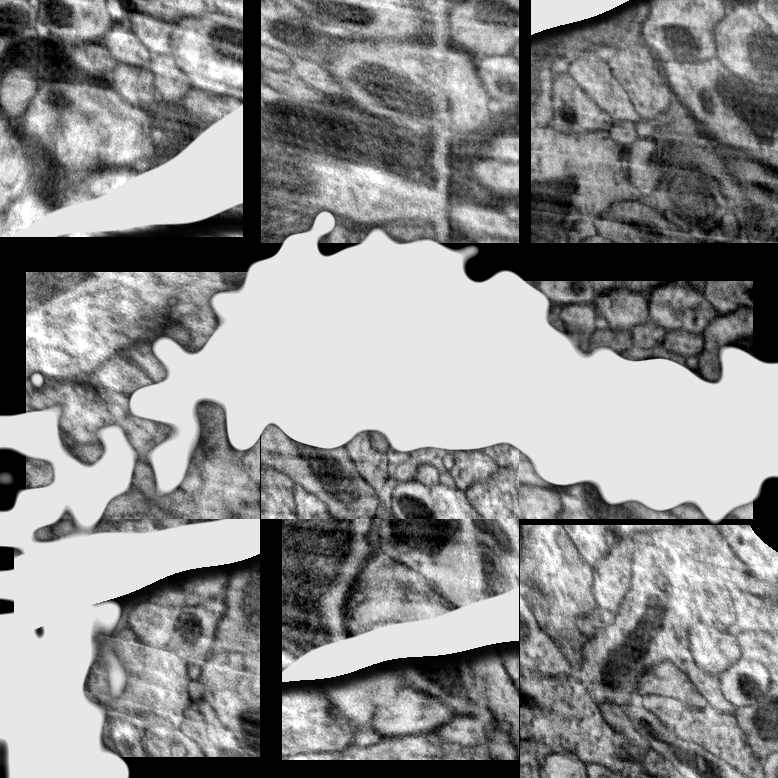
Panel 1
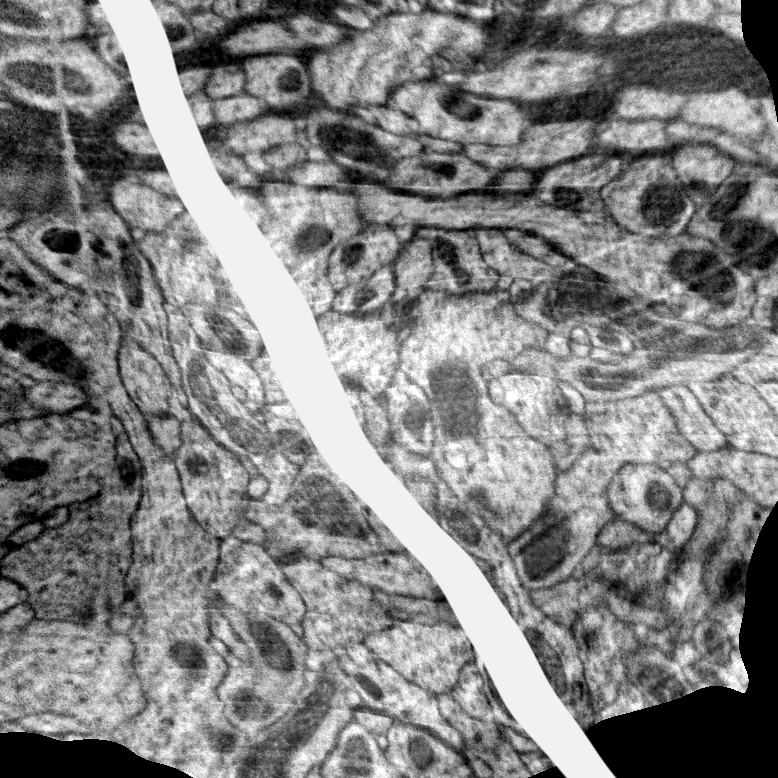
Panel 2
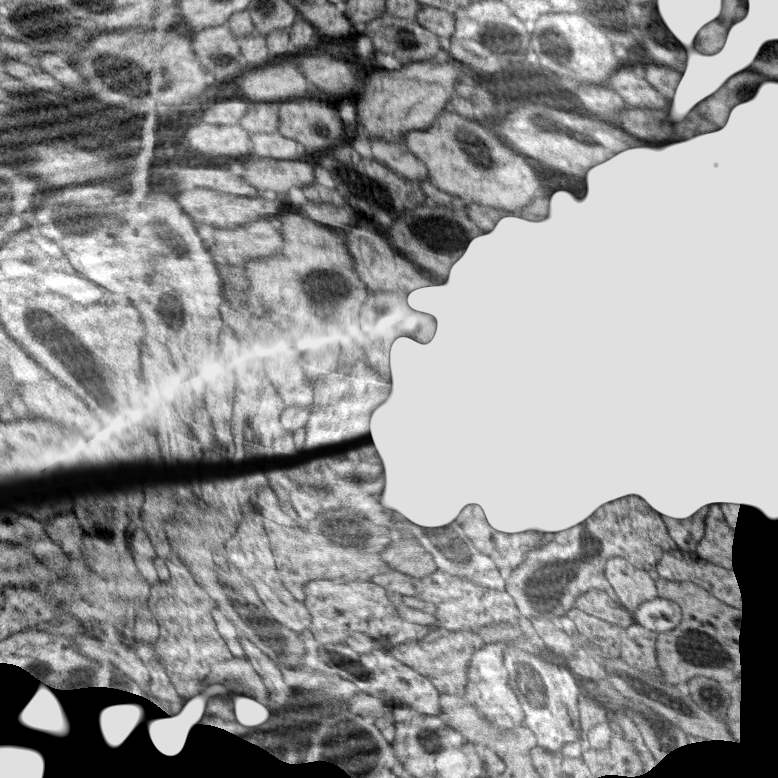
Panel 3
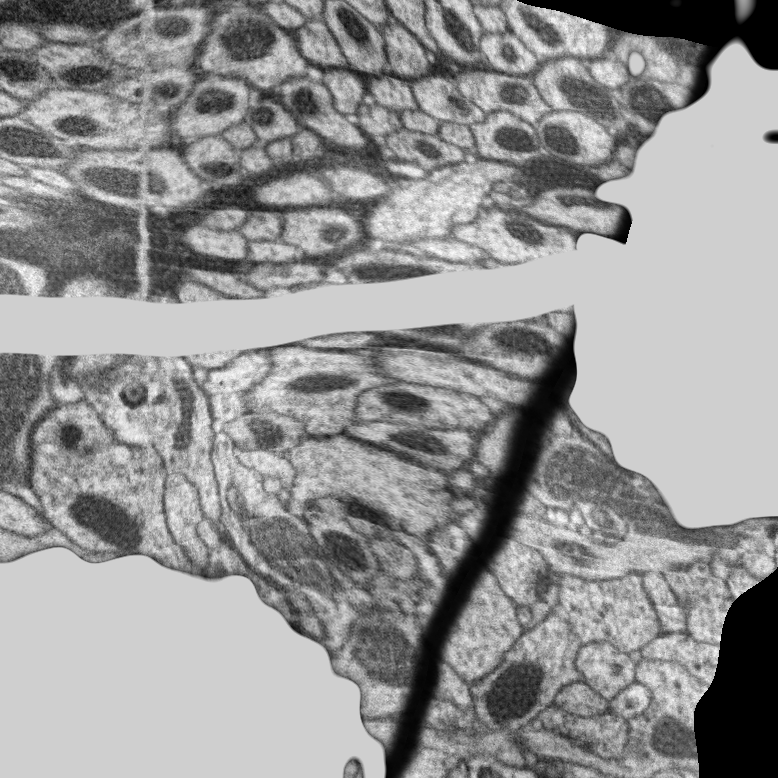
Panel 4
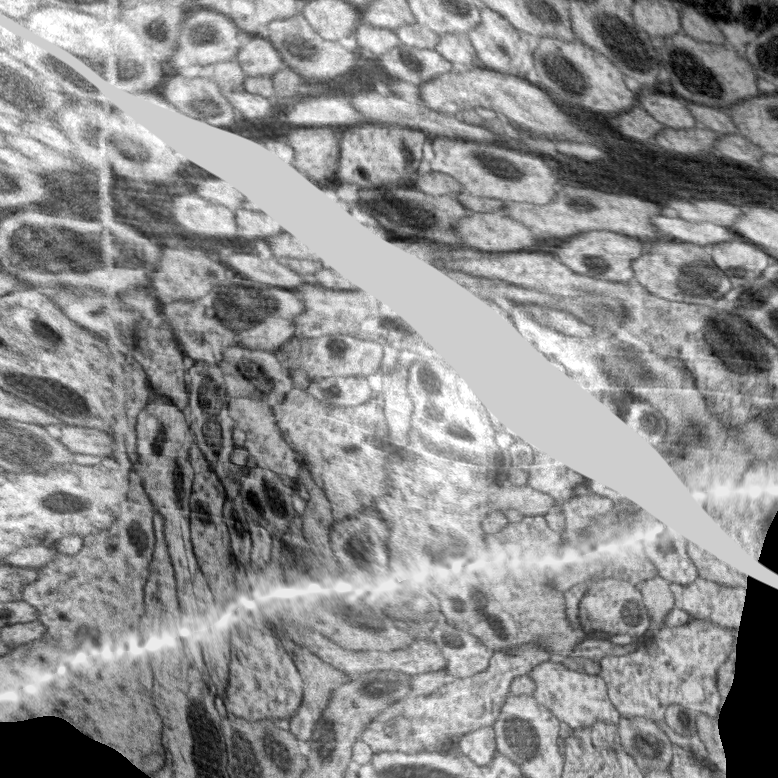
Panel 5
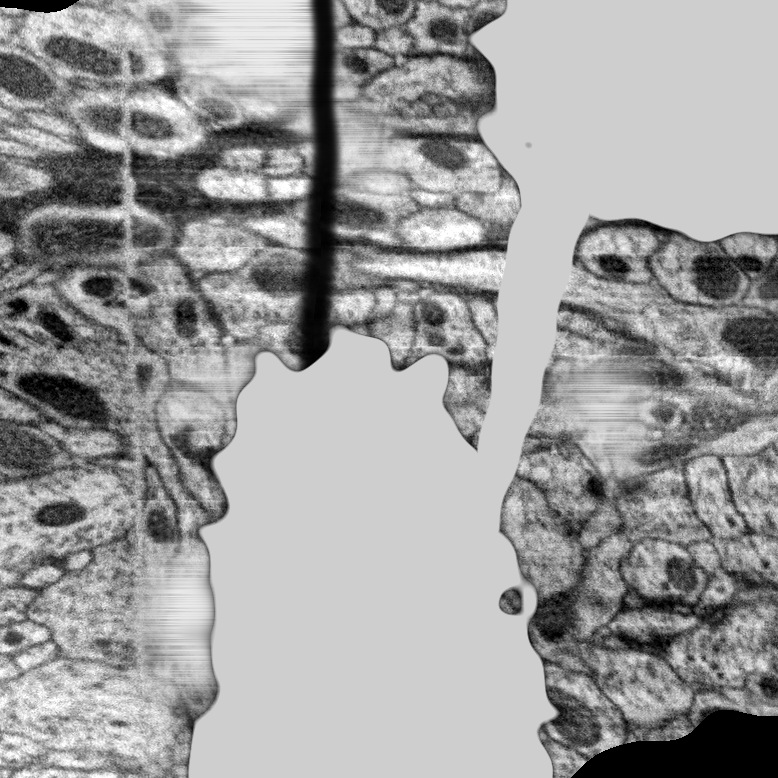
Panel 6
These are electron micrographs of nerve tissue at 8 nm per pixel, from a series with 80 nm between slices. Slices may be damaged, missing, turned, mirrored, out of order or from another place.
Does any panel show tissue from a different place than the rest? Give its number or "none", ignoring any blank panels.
none

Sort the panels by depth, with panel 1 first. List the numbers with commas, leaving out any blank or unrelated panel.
1, 3, 4, 2, 6, 5

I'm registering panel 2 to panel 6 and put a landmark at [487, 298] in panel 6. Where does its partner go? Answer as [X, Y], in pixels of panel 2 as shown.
[499, 235]

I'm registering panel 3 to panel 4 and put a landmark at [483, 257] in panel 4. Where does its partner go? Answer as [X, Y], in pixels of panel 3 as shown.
[436, 183]

